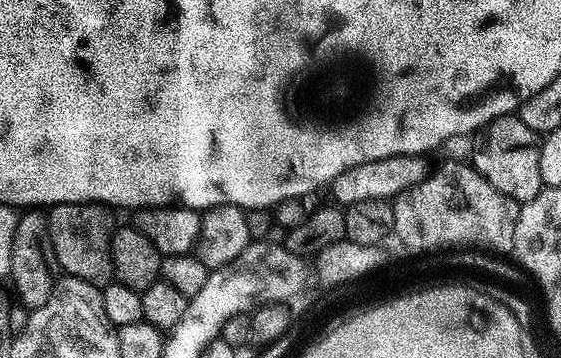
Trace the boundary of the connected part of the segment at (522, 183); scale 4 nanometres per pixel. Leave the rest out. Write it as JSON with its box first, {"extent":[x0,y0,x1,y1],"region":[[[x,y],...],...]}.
{"extent":[470,113,545,205],"region":[[[512,113],[488,123],[478,132],[477,138],[479,140],[471,151],[470,162],[481,173],[481,177],[485,177],[493,189],[505,193],[505,197],[513,197],[521,205],[533,201],[533,197],[537,197],[537,193],[545,186],[541,177],[540,132],[529,129],[529,125],[525,125],[518,114]]]}

